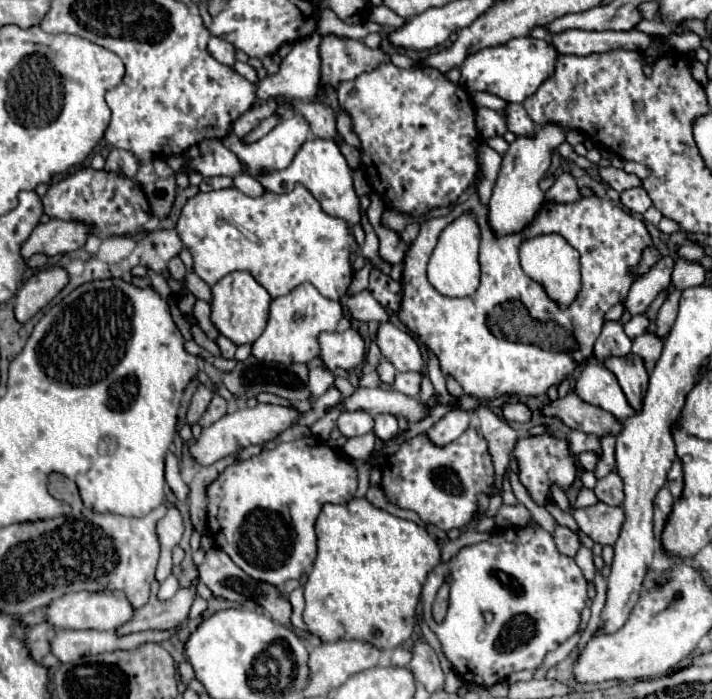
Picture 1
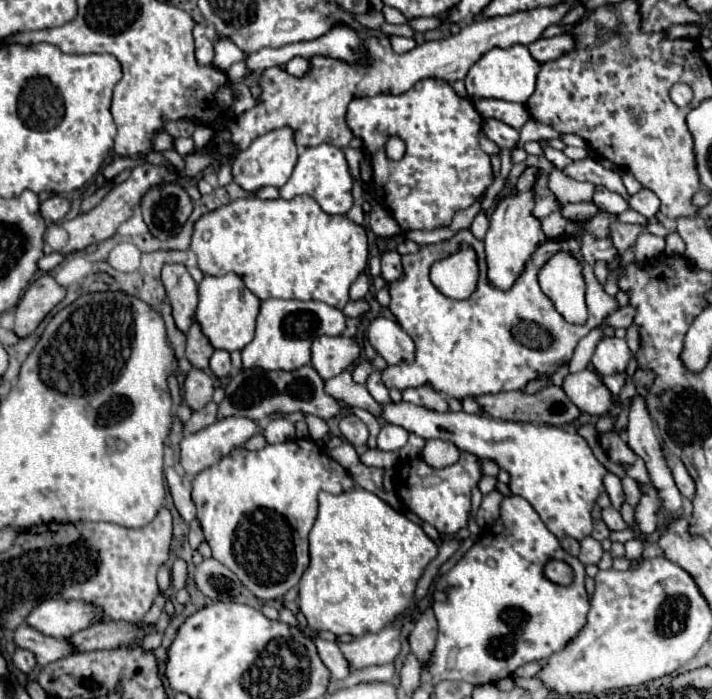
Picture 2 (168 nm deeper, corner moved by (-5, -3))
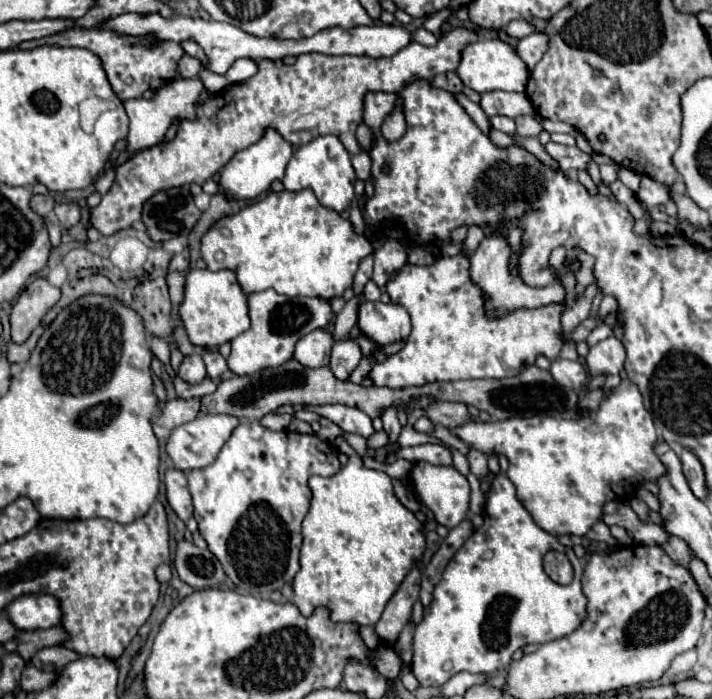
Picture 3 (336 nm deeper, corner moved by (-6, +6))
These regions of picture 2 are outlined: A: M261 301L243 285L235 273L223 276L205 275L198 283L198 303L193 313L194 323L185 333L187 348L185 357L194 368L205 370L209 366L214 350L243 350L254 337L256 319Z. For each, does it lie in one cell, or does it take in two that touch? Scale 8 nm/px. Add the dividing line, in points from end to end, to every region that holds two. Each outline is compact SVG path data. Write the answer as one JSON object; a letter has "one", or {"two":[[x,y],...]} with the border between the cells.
{"A":{"two":[[194,323],[198,325],[214,349]]}}

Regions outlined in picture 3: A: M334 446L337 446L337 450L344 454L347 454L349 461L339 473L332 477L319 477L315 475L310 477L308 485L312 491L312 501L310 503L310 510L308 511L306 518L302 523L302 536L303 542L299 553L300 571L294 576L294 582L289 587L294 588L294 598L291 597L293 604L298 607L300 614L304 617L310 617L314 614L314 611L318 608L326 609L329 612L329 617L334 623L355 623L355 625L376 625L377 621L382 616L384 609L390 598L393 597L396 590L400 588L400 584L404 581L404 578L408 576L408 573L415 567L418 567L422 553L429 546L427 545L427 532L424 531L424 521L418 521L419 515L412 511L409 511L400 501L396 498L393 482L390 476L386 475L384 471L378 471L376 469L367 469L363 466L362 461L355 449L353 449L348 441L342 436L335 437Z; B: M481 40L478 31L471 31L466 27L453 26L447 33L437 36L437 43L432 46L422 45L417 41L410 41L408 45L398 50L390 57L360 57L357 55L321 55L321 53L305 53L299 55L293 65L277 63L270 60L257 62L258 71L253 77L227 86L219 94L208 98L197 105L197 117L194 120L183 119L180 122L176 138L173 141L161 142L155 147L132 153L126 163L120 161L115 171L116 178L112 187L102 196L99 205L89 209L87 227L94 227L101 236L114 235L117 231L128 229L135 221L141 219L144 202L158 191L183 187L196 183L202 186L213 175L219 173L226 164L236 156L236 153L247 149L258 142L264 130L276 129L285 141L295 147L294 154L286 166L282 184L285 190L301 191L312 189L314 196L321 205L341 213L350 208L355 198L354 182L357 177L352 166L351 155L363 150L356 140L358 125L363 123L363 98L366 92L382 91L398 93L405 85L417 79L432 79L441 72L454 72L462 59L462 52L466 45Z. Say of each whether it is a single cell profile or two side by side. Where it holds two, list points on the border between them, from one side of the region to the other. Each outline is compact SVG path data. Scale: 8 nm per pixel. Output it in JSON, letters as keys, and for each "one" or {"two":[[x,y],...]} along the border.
{"A":"one","B":{"two":[[295,148],[316,136],[328,133],[334,135],[351,154]]}}

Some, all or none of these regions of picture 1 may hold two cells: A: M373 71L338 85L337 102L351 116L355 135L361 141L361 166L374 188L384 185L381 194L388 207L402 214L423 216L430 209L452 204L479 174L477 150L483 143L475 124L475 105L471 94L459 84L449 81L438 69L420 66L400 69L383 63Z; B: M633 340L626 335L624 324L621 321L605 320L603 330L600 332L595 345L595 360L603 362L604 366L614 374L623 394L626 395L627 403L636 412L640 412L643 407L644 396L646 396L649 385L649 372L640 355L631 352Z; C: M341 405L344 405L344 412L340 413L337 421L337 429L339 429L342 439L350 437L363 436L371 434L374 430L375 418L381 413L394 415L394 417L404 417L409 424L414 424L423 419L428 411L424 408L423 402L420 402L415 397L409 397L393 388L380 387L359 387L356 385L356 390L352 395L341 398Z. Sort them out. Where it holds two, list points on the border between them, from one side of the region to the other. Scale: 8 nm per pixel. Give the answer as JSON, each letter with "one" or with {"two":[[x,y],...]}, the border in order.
{"A":"one","B":{"two":[[631,352],[621,356],[612,355],[602,361]]},"C":{"two":[[344,411],[364,410],[374,418]]}}

